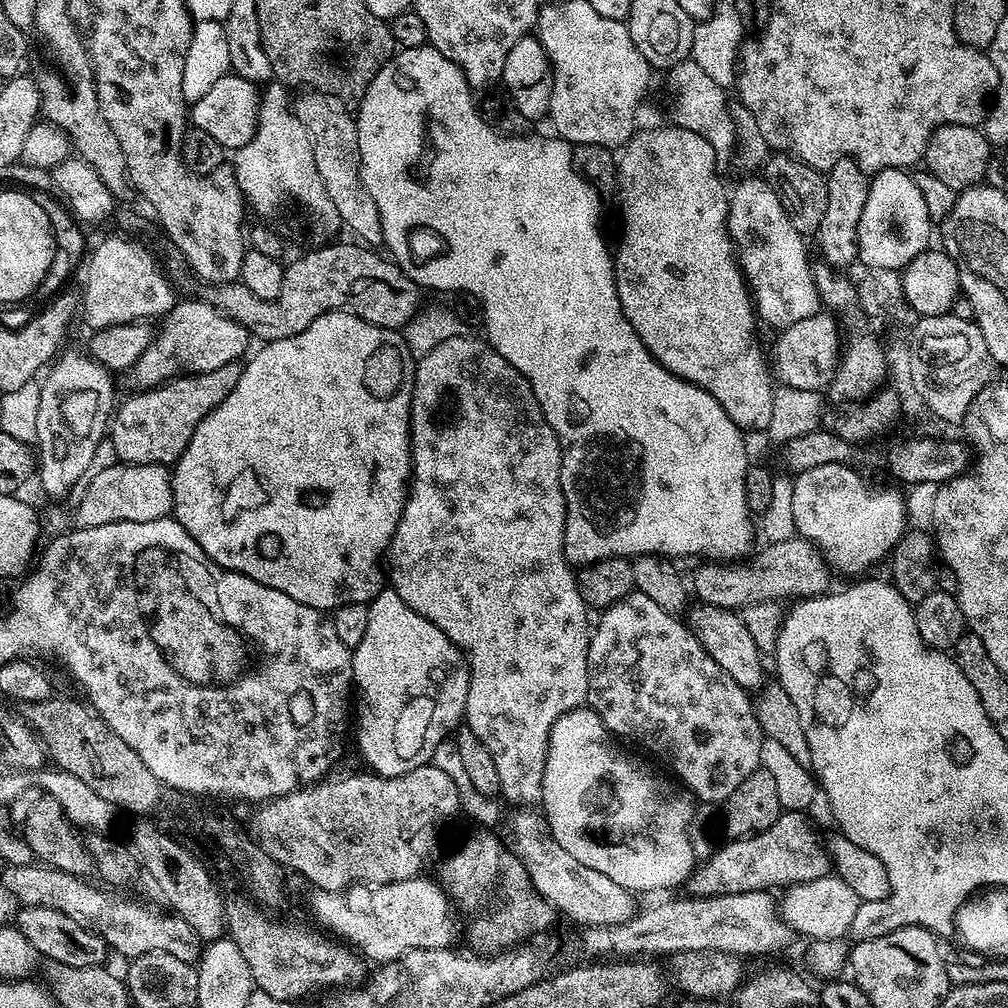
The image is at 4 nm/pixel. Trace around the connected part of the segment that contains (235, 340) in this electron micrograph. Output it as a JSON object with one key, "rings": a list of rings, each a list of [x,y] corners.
{"rings":[[[198,298],[181,299],[159,324],[152,341],[146,350],[142,350],[142,356],[126,372],[127,378],[132,379],[133,389],[157,388],[177,376],[193,376],[218,370],[218,366],[237,363],[241,359],[239,356],[243,357],[249,351],[248,331],[229,316],[214,310],[214,306],[206,306],[206,302]]]}

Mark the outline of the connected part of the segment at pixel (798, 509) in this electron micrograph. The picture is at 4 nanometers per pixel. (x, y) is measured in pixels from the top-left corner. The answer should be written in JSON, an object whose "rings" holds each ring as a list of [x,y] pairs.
{"rings":[[[847,464],[818,466],[814,470],[799,473],[793,479],[794,526],[801,537],[809,540],[820,549],[833,573],[841,572],[848,578],[860,578],[880,559],[887,557],[905,536],[908,524],[908,508],[904,496],[896,488],[875,488],[859,476],[855,467]]]}

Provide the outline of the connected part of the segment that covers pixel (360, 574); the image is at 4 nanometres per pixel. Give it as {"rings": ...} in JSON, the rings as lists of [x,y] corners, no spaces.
{"rings":[[[327,312],[323,316],[314,318],[314,322],[310,322],[310,326],[302,334],[294,334],[294,338],[278,338],[277,340],[267,341],[263,346],[260,346],[260,349],[256,353],[254,352],[247,357],[247,360],[249,359],[248,368],[246,364],[246,370],[241,371],[238,378],[238,386],[234,386],[234,390],[230,390],[230,394],[226,394],[226,398],[217,406],[216,411],[211,412],[207,420],[202,421],[200,427],[194,430],[194,434],[188,439],[186,450],[176,459],[176,463],[171,469],[171,515],[184,527],[186,534],[190,534],[190,538],[194,538],[194,542],[198,542],[200,549],[216,564],[228,568],[231,572],[242,574],[246,578],[254,578],[254,582],[262,582],[262,586],[266,586],[272,590],[280,588],[282,594],[290,594],[290,598],[294,598],[294,602],[302,602],[303,604],[313,606],[325,606],[324,604],[328,604],[327,606],[335,606],[337,604],[368,604],[370,598],[377,596],[385,587],[386,572],[382,567],[381,561],[385,559],[388,543],[392,541],[394,530],[402,518],[404,503],[408,501],[408,489],[412,475],[412,442],[410,439],[408,418],[412,414],[412,387],[414,386],[414,378],[416,377],[416,370],[413,367],[414,358],[410,354],[410,350],[402,346],[402,336],[399,331],[390,328],[379,328],[362,318],[351,316],[349,312]]]}

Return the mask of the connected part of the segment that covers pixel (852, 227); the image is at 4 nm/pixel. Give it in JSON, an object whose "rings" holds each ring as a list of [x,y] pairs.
{"rings":[[[849,158],[840,160],[826,174],[828,183],[826,214],[822,224],[817,229],[814,240],[820,243],[823,263],[833,270],[848,270],[853,263],[857,263],[858,250],[858,222],[862,218],[862,210],[866,206],[869,173],[863,172],[854,161]]]}

